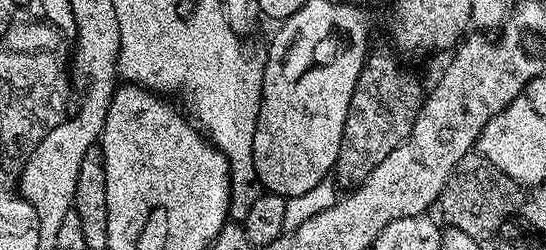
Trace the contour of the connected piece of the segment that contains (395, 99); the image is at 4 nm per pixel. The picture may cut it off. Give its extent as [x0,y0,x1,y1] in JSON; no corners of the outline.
[334,50,426,189]

